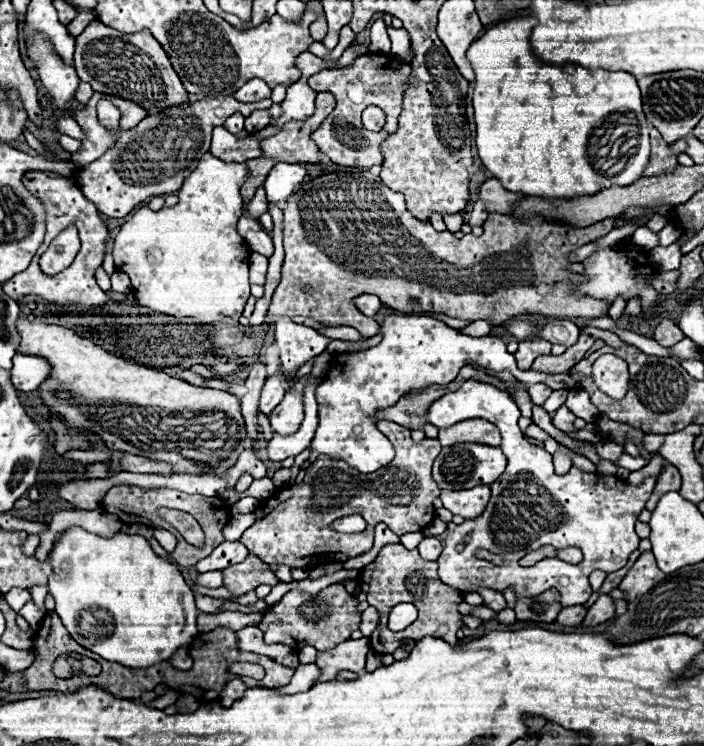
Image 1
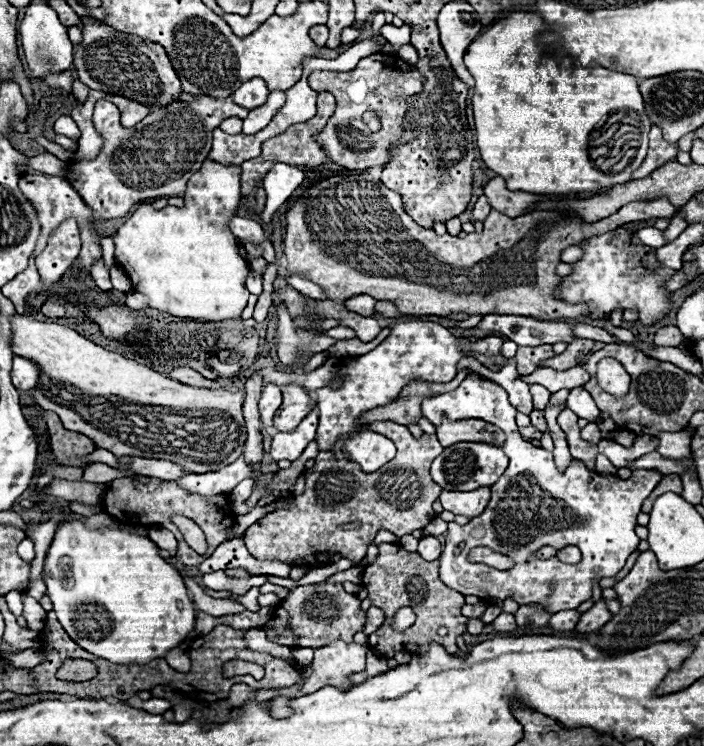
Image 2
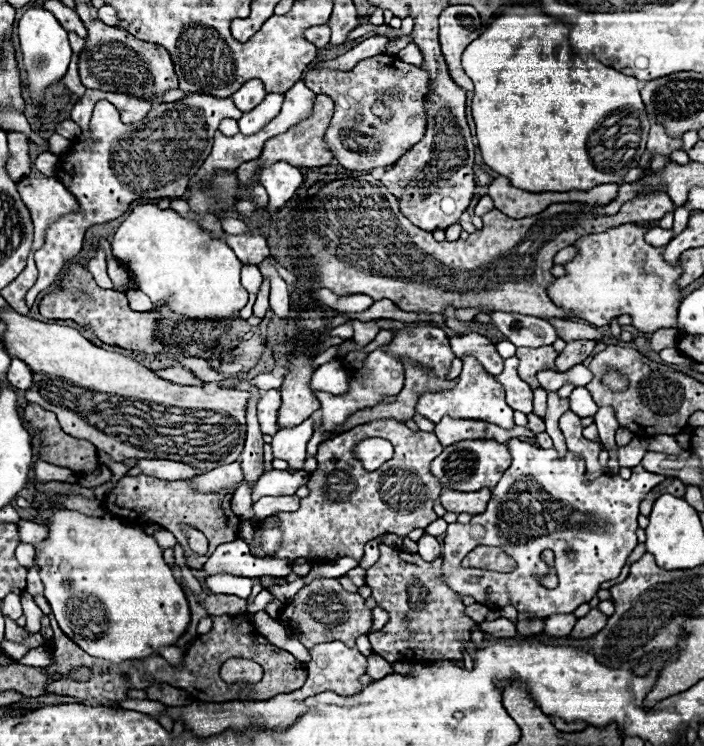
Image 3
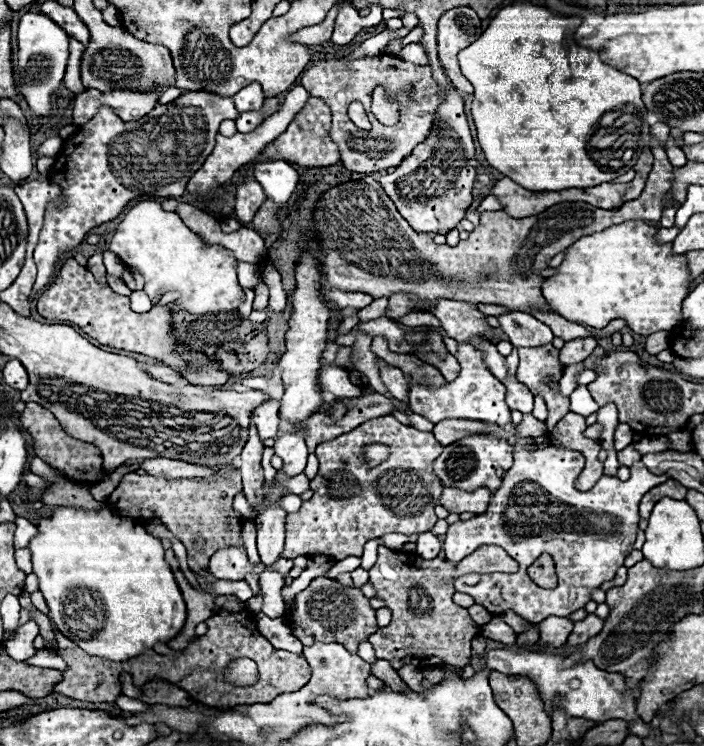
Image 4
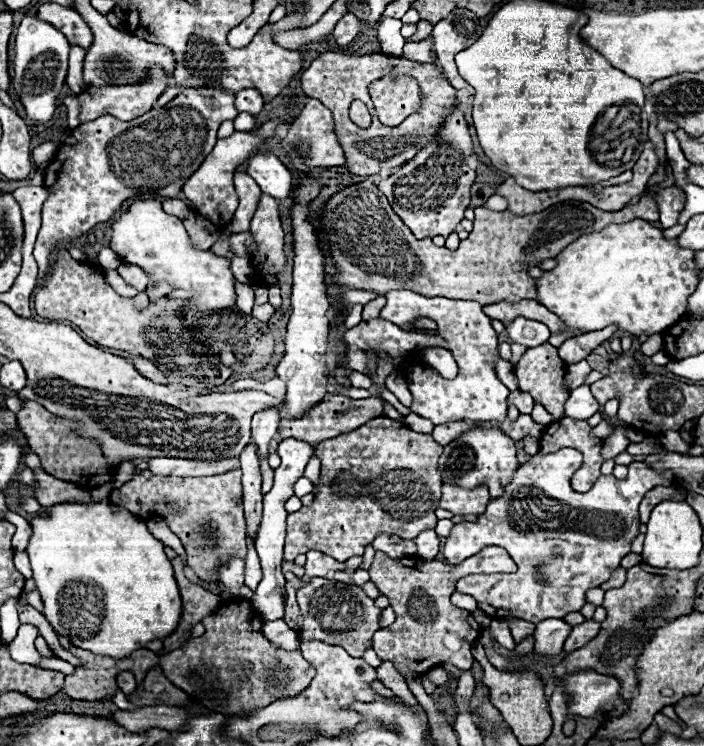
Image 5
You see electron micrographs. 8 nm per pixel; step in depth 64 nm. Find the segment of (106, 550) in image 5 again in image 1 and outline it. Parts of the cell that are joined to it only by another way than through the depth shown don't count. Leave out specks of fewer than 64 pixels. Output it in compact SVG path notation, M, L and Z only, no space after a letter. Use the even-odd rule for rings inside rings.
M72 526L54 546L50 560L54 574L50 576L48 588L56 600L56 614L62 618L62 624L78 644L100 654L104 660L132 668L148 668L148 664L168 660L178 648L188 646L198 636L198 608L194 604L190 586L184 582L180 570L174 564L154 554L146 538L128 534L102 538Z

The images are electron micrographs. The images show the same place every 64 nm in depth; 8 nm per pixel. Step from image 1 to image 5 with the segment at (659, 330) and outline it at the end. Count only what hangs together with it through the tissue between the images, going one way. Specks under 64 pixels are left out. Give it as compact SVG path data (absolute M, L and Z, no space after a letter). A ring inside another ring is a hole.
M652 334L644 344L642 344L642 352L646 354L646 356L654 356L656 352L660 352L662 350L662 334Z

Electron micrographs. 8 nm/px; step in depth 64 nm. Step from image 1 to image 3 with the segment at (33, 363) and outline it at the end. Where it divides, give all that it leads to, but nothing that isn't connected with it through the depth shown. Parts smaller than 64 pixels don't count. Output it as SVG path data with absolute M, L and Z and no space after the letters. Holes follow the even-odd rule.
M14 358L8 370L8 380L18 390L28 390L32 386L32 370L22 360Z

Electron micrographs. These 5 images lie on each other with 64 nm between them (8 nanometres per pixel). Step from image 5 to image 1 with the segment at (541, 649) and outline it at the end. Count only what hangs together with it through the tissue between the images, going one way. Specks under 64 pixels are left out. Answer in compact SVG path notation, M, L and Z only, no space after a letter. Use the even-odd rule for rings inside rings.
M568 606L568 608L562 608L562 612L558 614L556 622L562 624L562 626L576 626L584 620L584 612L586 608L584 606Z

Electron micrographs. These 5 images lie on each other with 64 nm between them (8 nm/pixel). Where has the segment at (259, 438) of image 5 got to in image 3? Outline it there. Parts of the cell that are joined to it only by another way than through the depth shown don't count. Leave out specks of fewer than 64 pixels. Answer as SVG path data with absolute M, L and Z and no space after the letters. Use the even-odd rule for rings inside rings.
M276 388L266 390L262 394L262 398L258 400L258 422L264 434L274 436L274 432L278 430L276 424L276 416L278 416L278 408L280 408L282 400L280 400L280 392Z

